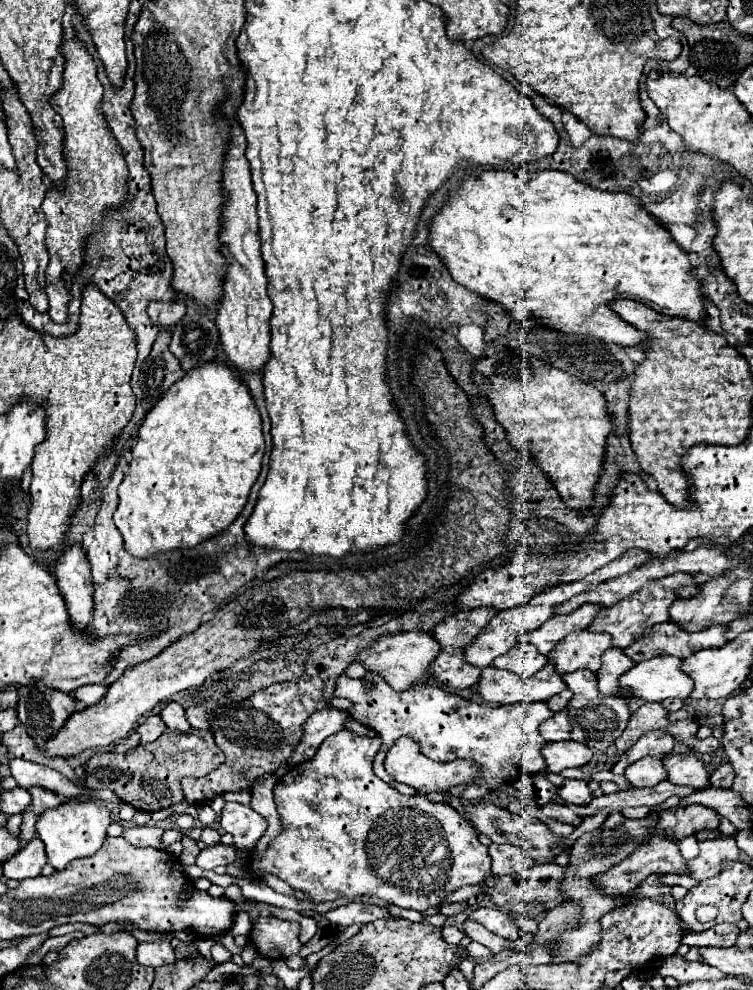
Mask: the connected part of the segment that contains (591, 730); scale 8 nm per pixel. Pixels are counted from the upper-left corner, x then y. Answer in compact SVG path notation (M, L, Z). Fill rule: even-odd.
M576 670L572 674L562 674L568 688L574 692L572 700L568 702L568 718L572 724L572 740L584 742L592 750L606 750L614 744L614 740L624 732L630 720L630 704L628 698L620 696L604 696L598 692L596 674L590 670Z

